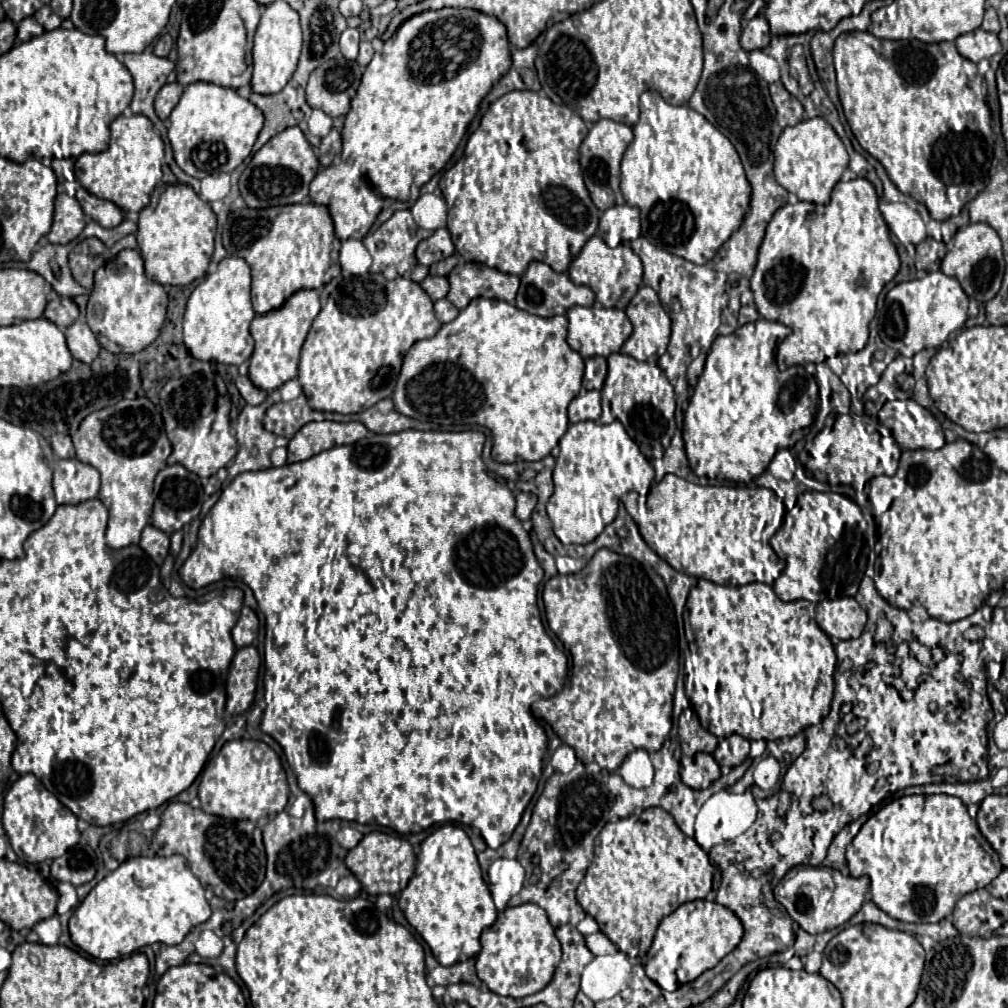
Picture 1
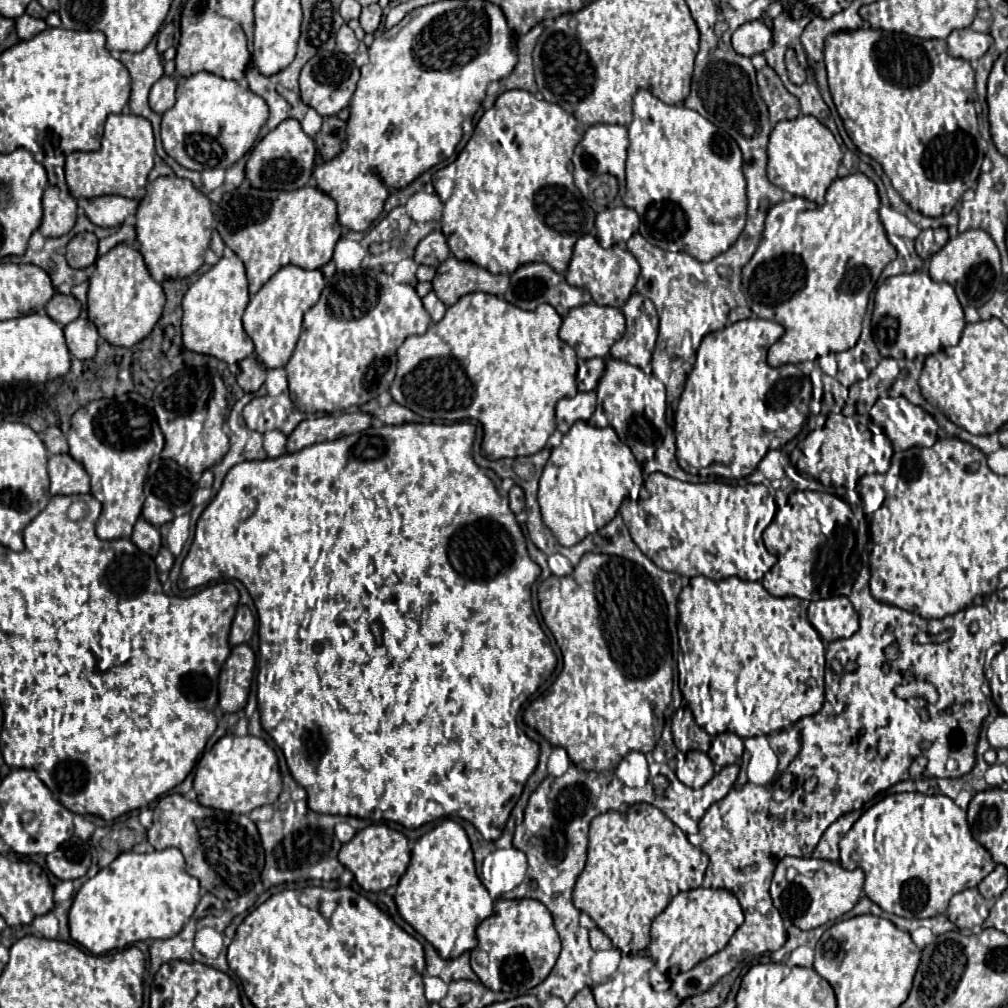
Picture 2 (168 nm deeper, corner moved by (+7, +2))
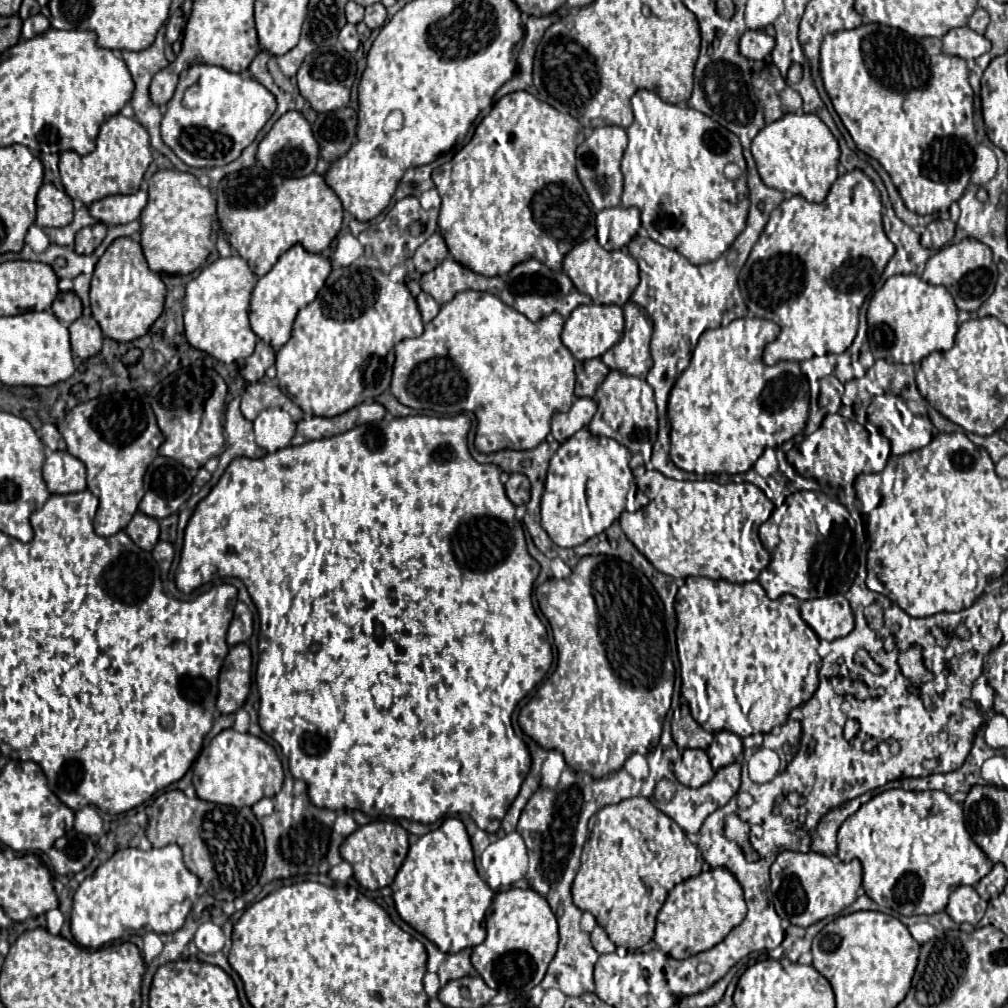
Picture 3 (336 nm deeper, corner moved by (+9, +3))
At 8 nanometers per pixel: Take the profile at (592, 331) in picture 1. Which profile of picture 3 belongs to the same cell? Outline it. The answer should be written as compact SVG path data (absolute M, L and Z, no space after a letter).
M588 304L588 306L578 306L570 314L562 330L562 342L574 354L576 360L590 360L590 358L602 356L606 350L618 344L618 340L622 338L622 332L624 332L624 315L620 306Z

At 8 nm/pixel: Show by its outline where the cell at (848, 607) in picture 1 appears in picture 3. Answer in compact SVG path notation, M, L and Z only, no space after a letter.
M842 594L802 602L800 614L820 640L836 640L854 630L854 614Z

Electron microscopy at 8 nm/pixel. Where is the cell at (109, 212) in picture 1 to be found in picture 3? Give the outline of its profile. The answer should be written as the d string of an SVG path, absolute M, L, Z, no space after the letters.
M138 190L128 196L106 196L88 206L90 216L104 224L128 224L136 220L146 206L146 192Z

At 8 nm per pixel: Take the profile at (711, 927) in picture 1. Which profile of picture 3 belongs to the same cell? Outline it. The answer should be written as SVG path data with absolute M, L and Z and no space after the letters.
M708 870L674 886L662 910L658 912L654 942L666 956L684 960L720 944L730 930L744 920L744 916L746 902L738 880L728 870Z

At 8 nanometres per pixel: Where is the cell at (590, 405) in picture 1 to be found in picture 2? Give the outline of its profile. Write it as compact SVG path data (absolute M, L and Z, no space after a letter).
M578 393L570 399L560 399L556 405L556 429L566 433L576 421L588 421L596 409L596 393Z

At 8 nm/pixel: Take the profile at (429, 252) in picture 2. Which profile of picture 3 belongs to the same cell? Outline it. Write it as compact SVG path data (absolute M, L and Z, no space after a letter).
M434 232L424 244L418 246L412 260L416 264L416 270L424 274L424 272L434 270L446 256L448 256L448 248L444 244L444 238L438 232Z

